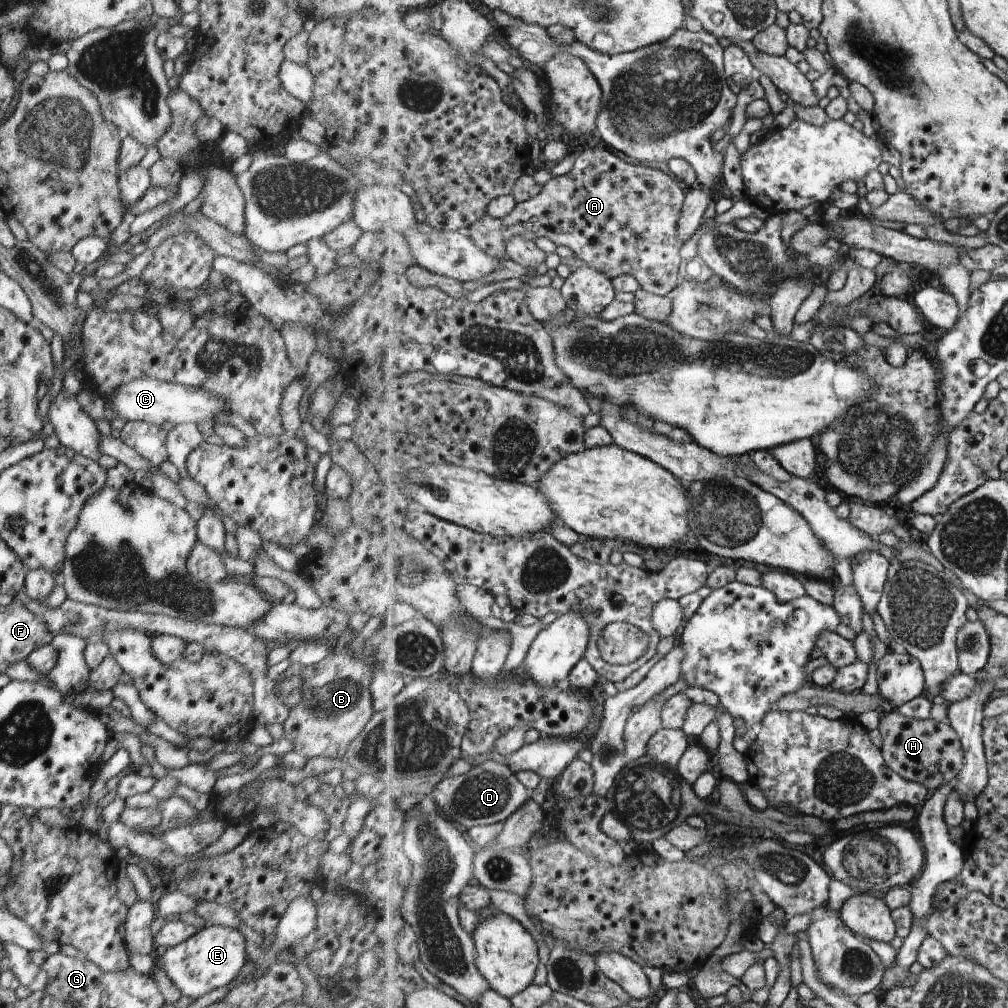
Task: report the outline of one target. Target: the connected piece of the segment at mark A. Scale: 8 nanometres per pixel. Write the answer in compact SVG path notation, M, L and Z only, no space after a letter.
M591 148L583 150L583 152L577 155L575 166L573 166L573 170L569 174L553 177L544 184L540 194L523 203L517 203L515 209L508 216L499 220L499 226L501 226L499 240L509 240L511 236L523 236L523 238L533 241L535 238L546 237L554 242L556 247L568 247L587 265L592 265L597 270L601 270L601 272L607 274L612 280L620 275L629 274L639 280L639 284L641 284L642 289L645 291L655 295L666 296L666 294L669 294L681 282L679 266L681 266L681 262L684 260L684 258L681 258L681 248L684 248L685 243L679 240L679 218L681 218L681 208L683 208L683 204L685 203L686 194L687 191L681 188L681 184L677 182L676 178L665 174L663 170L653 170L653 168L648 168L646 165L642 166L641 164L635 166L631 162L621 160L619 156L615 156L607 148Z

